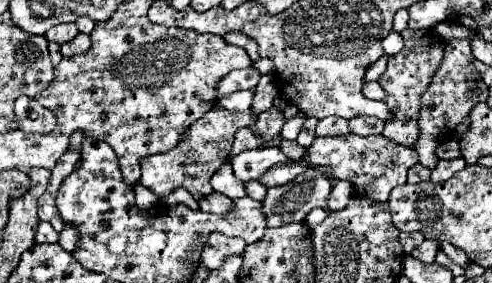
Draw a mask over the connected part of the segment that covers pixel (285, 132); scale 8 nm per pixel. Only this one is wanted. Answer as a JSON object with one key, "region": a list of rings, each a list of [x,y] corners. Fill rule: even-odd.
{"region":[[[300,111],[298,115],[294,115],[292,119],[286,121],[286,125],[282,127],[280,135],[282,135],[284,139],[296,139],[298,133],[300,133],[300,129],[302,129],[302,125],[304,125],[304,121],[306,121],[306,113]]]}

